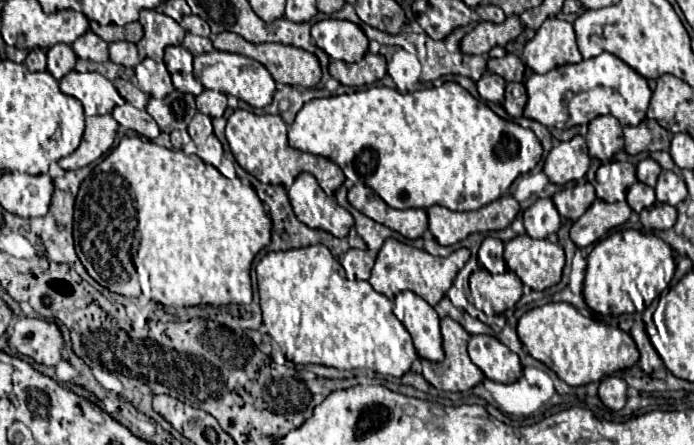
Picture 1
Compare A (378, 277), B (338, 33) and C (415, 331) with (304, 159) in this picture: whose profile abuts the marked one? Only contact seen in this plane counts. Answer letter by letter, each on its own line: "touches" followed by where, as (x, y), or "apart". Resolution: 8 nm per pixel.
A: apart
B: apart
C: apart

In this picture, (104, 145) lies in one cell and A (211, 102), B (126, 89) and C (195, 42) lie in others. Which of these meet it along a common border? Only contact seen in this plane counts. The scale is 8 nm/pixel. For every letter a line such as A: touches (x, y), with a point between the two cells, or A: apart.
A: apart
B: apart
C: apart

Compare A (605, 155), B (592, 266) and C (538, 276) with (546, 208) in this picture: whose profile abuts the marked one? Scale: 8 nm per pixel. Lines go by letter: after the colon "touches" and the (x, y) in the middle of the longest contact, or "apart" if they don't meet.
A: apart
B: apart
C: touches (537, 238)

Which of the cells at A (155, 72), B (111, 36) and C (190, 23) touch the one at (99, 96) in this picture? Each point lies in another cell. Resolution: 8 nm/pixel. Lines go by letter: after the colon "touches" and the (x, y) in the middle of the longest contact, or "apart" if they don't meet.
A: apart
B: apart
C: apart

